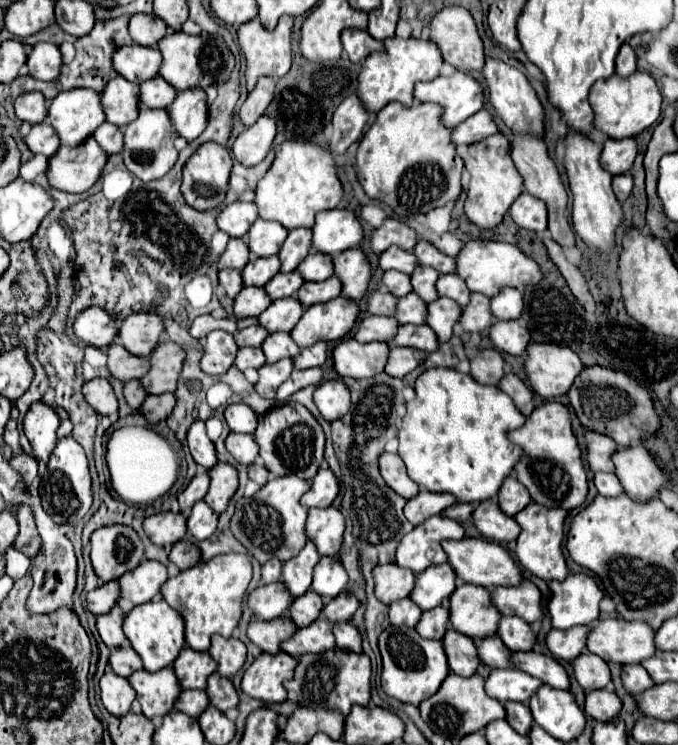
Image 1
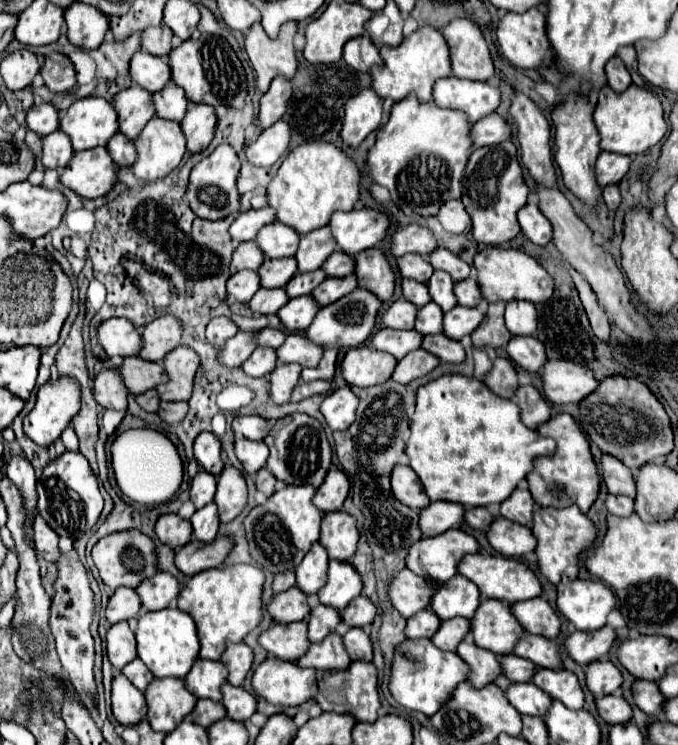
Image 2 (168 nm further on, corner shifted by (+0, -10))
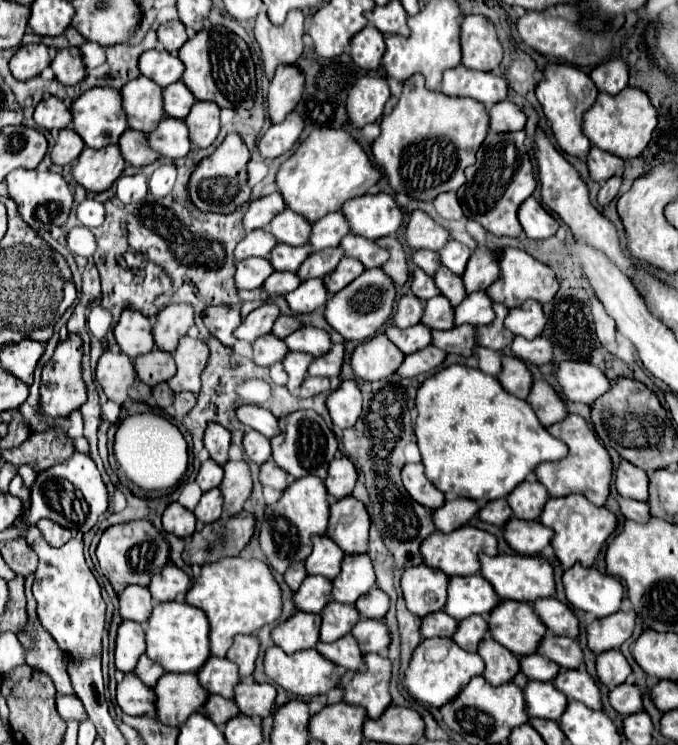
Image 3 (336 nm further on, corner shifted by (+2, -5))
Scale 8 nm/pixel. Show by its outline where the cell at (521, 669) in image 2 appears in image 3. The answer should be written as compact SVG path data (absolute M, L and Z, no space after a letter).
M536 652L520 656L518 662L520 662L520 672L524 672L530 680L552 680L560 670L560 666L556 666L554 662Z

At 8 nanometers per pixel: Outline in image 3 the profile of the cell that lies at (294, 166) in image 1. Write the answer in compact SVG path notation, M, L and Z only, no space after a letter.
M318 128L312 130L296 152L280 164L276 186L286 202L286 208L314 224L326 214L340 210L346 200L364 196L378 182L378 178L380 170L368 160L366 152L348 132Z

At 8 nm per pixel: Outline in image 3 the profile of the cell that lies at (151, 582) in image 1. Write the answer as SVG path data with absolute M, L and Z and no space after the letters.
M168 564L162 568L160 574L154 574L148 590L152 594L152 600L168 602L168 600L174 600L180 592L184 594L188 590L188 584L190 584L190 578L174 564Z

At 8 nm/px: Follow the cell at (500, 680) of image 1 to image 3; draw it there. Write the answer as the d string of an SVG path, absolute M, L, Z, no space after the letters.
M528 680L522 694L524 694L528 716L532 716L532 718L558 720L568 702L568 698L564 694L560 694L550 682Z

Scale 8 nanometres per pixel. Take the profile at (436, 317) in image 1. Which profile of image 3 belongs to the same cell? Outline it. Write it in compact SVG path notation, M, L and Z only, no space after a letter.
M486 292L468 294L456 308L454 308L454 326L470 324L470 326L486 326L494 320L492 302Z

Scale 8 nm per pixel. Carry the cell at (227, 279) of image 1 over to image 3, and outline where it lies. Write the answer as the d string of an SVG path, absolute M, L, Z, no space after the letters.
M246 258L236 264L234 282L238 290L254 290L264 284L264 280L274 272L266 258Z

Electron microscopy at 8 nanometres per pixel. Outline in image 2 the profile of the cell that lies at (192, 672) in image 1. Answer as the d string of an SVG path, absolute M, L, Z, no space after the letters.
M198 659L184 681L188 691L194 693L198 699L220 701L222 699L220 687L226 683L226 677L228 669L220 661Z

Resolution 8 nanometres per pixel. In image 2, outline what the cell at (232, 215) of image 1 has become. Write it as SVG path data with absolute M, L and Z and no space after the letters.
M262 207L262 209L250 209L246 213L240 213L238 219L230 225L230 235L234 241L242 243L242 241L250 241L256 239L258 231L264 225L270 225L272 221L276 221L276 213L272 207Z

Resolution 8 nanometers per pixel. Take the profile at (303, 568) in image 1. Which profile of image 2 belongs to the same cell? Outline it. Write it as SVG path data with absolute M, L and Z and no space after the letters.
M314 543L304 561L296 567L296 585L306 593L318 593L326 583L328 573L328 553L320 543Z

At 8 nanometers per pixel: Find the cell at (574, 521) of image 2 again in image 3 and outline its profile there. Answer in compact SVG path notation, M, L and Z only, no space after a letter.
M572 494L572 496L564 496L564 498L550 498L546 502L546 506L542 508L540 522L554 530L554 538L550 544L552 544L554 554L564 570L574 566L576 562L580 562L586 568L592 566L602 544L616 528L616 516L604 506L598 508L598 506L586 502L586 498L582 494Z

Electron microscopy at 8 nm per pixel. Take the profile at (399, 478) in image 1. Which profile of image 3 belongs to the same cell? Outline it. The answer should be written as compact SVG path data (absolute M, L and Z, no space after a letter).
M406 464L402 468L402 484L414 502L434 510L444 504L444 494L438 492L424 476L422 464Z

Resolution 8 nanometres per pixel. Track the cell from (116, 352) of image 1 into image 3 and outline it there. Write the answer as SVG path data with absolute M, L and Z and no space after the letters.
M156 348L148 354L134 358L134 370L136 370L138 380L148 386L156 386L160 382L166 382L176 374L172 354L156 350Z

